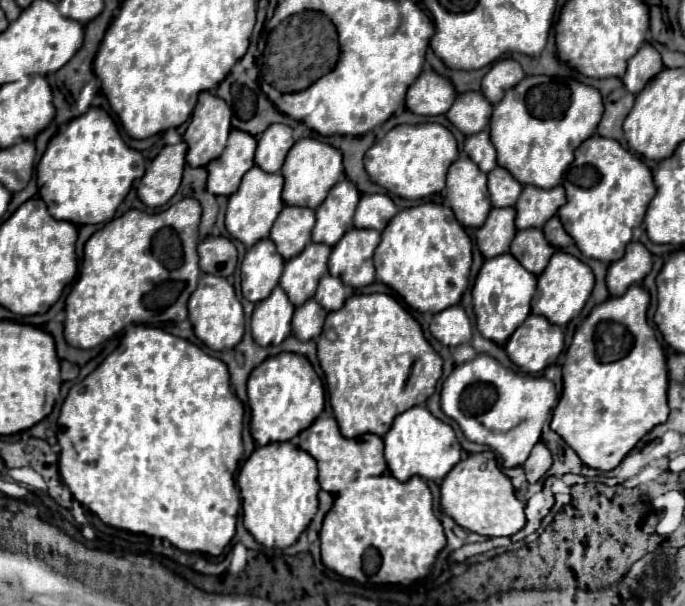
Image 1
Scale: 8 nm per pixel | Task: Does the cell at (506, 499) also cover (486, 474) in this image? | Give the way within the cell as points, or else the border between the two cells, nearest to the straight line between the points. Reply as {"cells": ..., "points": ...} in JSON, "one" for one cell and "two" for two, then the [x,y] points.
{"cells":"one","points":[[486,484]]}

